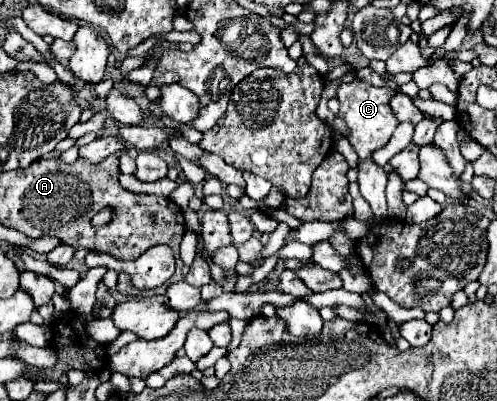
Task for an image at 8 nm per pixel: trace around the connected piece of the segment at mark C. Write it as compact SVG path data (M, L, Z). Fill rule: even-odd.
M355 78L349 84L339 86L339 90L337 90L337 100L341 102L339 116L351 128L349 142L355 148L355 152L359 154L359 158L369 158L375 150L383 148L389 142L389 138L393 136L393 132L399 124L397 118L393 116L393 110L389 108L389 98L393 94L395 94L395 90L391 90L391 88L375 88L359 78Z

